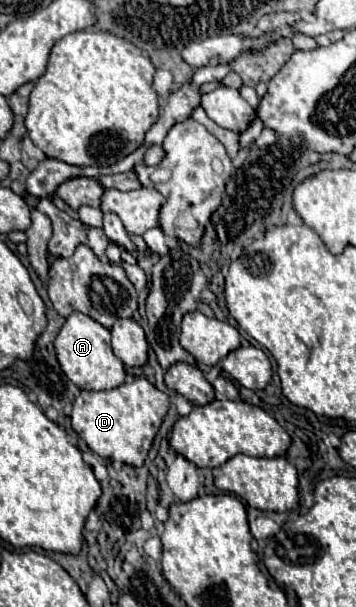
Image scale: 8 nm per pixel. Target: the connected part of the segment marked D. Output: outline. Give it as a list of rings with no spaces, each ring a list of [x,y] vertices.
[[[133,378],[111,390],[81,390],[73,402],[71,428],[87,442],[87,446],[107,458],[131,466],[143,466],[147,452],[167,414],[169,396],[157,390],[147,378]]]

